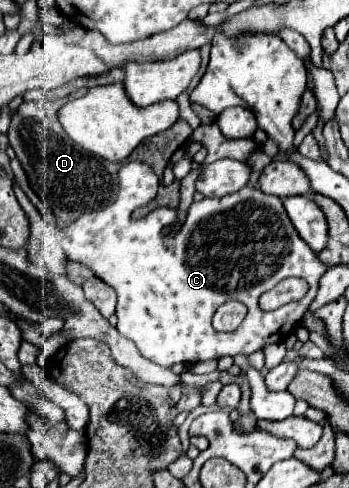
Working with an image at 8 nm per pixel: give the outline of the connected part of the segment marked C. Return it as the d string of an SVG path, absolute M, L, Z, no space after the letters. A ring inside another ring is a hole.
M126 162L118 170L118 184L120 184L120 190L116 200L94 212L82 214L76 222L72 222L62 230L60 246L64 248L70 260L86 264L106 284L110 284L116 290L118 294L116 328L122 336L130 338L136 344L136 348L144 358L160 366L172 366L176 362L196 364L196 362L222 358L222 356L252 354L268 344L282 342L302 322L310 302L318 292L320 278L328 270L328 266L298 236L278 196L270 196L260 192L258 188L244 186L240 192L234 192L230 196L202 198L200 202L192 202L192 206L188 208L186 222L182 224L178 234L162 236L164 226L174 226L176 212L168 208L166 210L160 208L160 210L152 210L142 220L132 219L132 212L136 208L142 208L156 198L160 182L154 170L144 162ZM290 276L304 278L310 284L308 294L302 300L290 302L278 310L270 310L270 312L260 310L258 306L260 296ZM228 300L244 302L248 308L248 314L244 322L236 328L236 332L224 334L212 328L212 316L214 316L214 310L218 310L218 306L222 306Z

